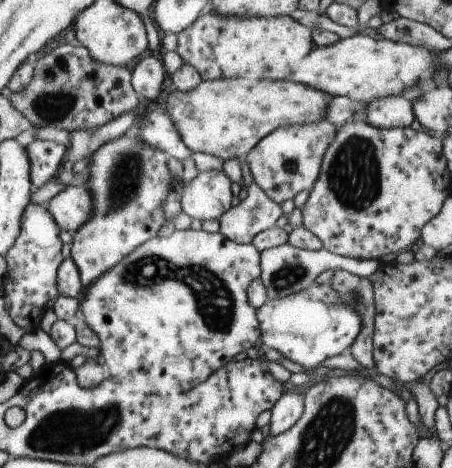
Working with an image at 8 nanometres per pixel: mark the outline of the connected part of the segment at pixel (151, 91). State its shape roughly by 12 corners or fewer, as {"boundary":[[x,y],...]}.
{"boundary":[[150,52],[131,71],[140,102],[156,100],[167,76]]}

